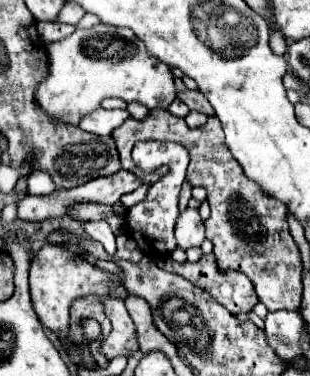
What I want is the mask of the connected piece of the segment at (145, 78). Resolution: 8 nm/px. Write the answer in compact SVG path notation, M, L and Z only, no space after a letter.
M98 24L88 30L74 30L60 42L50 42L48 76L34 92L36 106L62 126L78 126L80 120L98 110L106 98L122 98L124 102L140 102L148 110L168 108L176 98L174 74L170 66L148 54L148 48L128 28Z

